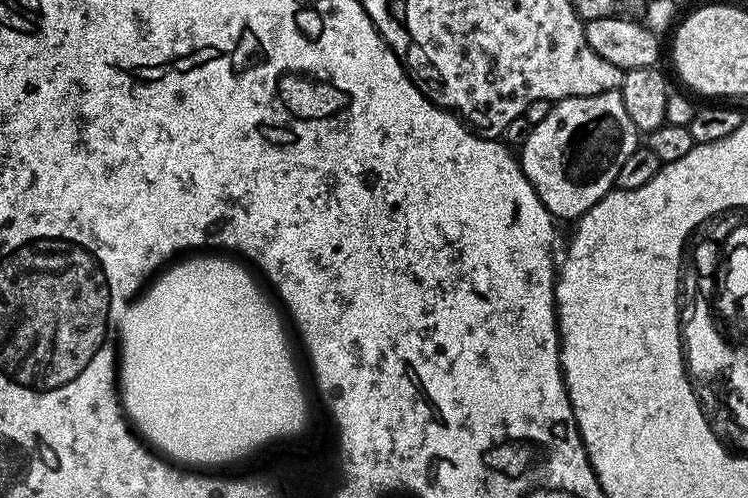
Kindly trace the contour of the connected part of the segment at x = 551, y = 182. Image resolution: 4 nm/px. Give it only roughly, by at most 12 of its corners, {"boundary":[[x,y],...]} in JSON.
{"boundary":[[619,91],[555,101],[518,148],[553,218],[613,191],[638,146]]}

